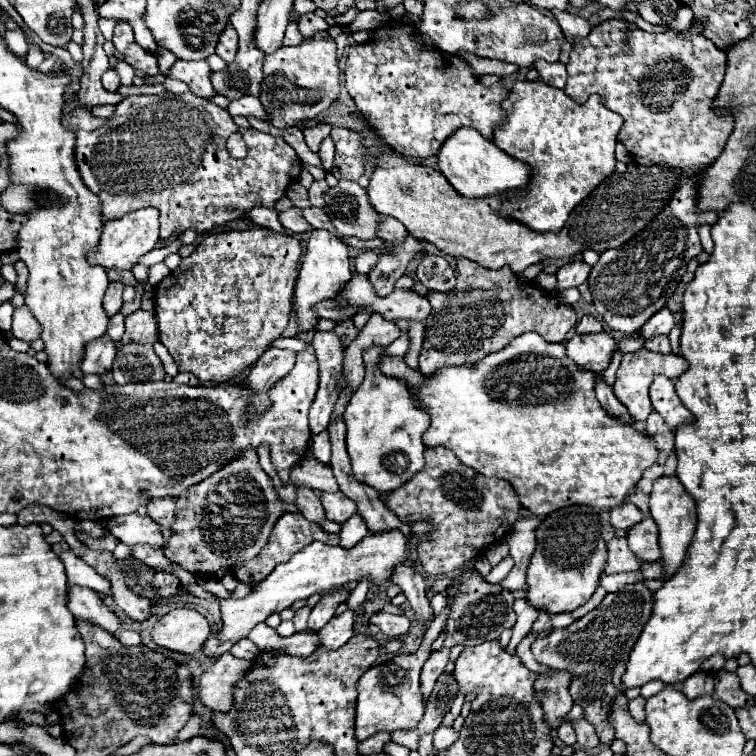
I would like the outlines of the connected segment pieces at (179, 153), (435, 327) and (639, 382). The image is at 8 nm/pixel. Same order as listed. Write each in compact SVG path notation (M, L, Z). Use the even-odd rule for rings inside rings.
M191 92L159 96L127 96L111 118L95 118L83 108L75 108L65 114L63 122L77 134L77 166L83 182L95 192L103 204L103 220L117 220L125 214L153 206L161 212L163 238L169 238L175 230L195 228L207 232L213 226L247 216L255 206L273 208L275 202L285 194L287 186L293 184L301 166L295 150L281 138L263 134L259 130L245 130L231 122L227 110L213 102L197 98ZM231 132L239 132L247 144L247 156L243 160L231 160L225 144Z
M455 258L457 286L447 294L429 292L433 306L425 320L425 340L419 356L419 370L429 376L443 366L471 364L487 354L505 348L511 338L525 332L537 332L547 342L563 342L567 332L577 324L577 314L571 306L539 288L535 282L525 282L511 268L483 268L467 258Z
M641 348L639 352L627 354L623 358L623 362L617 370L617 380L615 380L613 392L619 398L619 402L627 406L633 420L647 420L647 416L653 412L653 406L651 406L651 400L649 400L649 386L655 380L655 376L663 374L671 380L677 380L683 372L687 372L687 368L689 368L687 360L683 360L677 354L655 354L655 352L649 352L649 350Z

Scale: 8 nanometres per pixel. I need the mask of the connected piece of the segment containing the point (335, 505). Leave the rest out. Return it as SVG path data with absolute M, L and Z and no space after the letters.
M325 492L321 496L321 502L323 502L325 516L337 524L343 524L349 520L349 516L357 514L357 504L347 496L343 496L341 492L335 492L335 494Z

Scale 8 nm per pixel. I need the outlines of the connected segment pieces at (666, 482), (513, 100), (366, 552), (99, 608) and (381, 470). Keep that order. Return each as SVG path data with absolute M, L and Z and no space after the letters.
M661 476L653 484L649 506L651 506L651 516L655 518L655 522L659 526L659 544L661 544L661 552L663 552L661 562L663 562L667 574L673 576L681 568L681 564L687 556L687 548L691 544L693 532L695 532L695 524L697 524L695 500L691 500L691 496L687 494L687 490L683 488L683 484L677 476Z
M515 82L511 94L503 100L505 124L497 126L493 132L493 144L507 152L511 158L531 166L531 182L523 196L511 196L503 200L499 216L517 220L535 232L559 232L567 222L571 210L583 202L603 178L611 176L615 170L615 144L623 118L601 104L599 96L591 96L585 104L575 104L563 90L551 88L543 82Z
M395 530L369 534L351 550L345 550L341 546L329 546L323 542L313 542L301 552L297 552L289 562L279 564L263 582L255 586L255 590L251 590L249 596L221 600L223 626L217 634L211 634L205 640L203 652L209 658L219 658L221 654L229 652L233 644L247 638L251 628L257 626L259 622L265 622L269 614L291 608L293 602L305 600L317 592L341 588L359 582L361 578L369 578L371 586L381 586L391 578L393 568L399 564L399 560L403 562L405 556L407 556L407 538Z
M71 586L67 604L75 618L89 620L89 622L105 628L111 634L115 634L119 630L119 618L115 614L111 614L111 610L107 606L103 606L101 596L95 590L85 588L85 586Z
M379 346L363 352L365 380L351 396L343 418L347 424L347 450L351 456L353 476L383 494L401 488L423 468L425 444L421 436L429 428L429 416L425 410L415 408L405 384L381 373L379 356Z

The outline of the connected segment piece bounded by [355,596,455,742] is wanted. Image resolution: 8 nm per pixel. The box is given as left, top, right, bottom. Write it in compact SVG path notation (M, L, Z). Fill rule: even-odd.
M447 596L447 606L429 624L422 643L415 654L397 654L389 662L369 668L361 676L361 680L357 682L359 698L357 698L355 738L359 742L373 736L373 734L377 734L377 732L381 732L381 730L393 732L393 730L399 730L399 728L413 728L421 720L425 704L423 704L421 692L419 692L419 674L421 674L421 668L423 668L423 664L432 652L433 642L439 638L439 634L447 626L449 606L453 604L453 600L455 600L455 596Z

